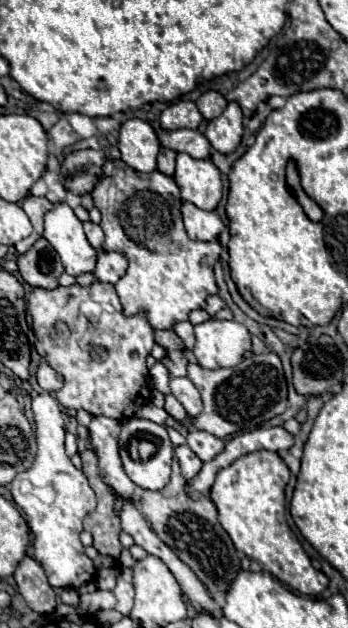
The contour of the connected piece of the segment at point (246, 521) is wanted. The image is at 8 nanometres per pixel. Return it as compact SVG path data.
M250 452L238 458L228 468L218 472L210 496L218 508L218 520L230 534L236 550L258 562L262 570L276 576L290 588L316 596L328 586L326 574L312 568L308 554L290 530L284 514L284 488L290 480L290 470L276 452Z

